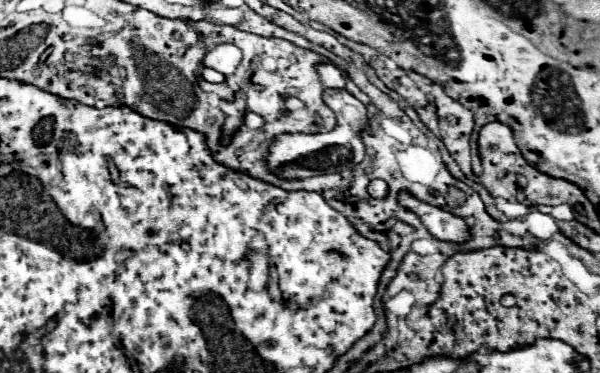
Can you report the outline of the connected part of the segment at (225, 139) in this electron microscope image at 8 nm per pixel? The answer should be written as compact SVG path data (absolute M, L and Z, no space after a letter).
M236 92L236 98L234 102L220 102L218 106L226 120L224 120L224 126L222 126L222 144L230 144L230 132L238 132L238 128L244 126L244 114L246 114L246 102L242 100L240 92Z

